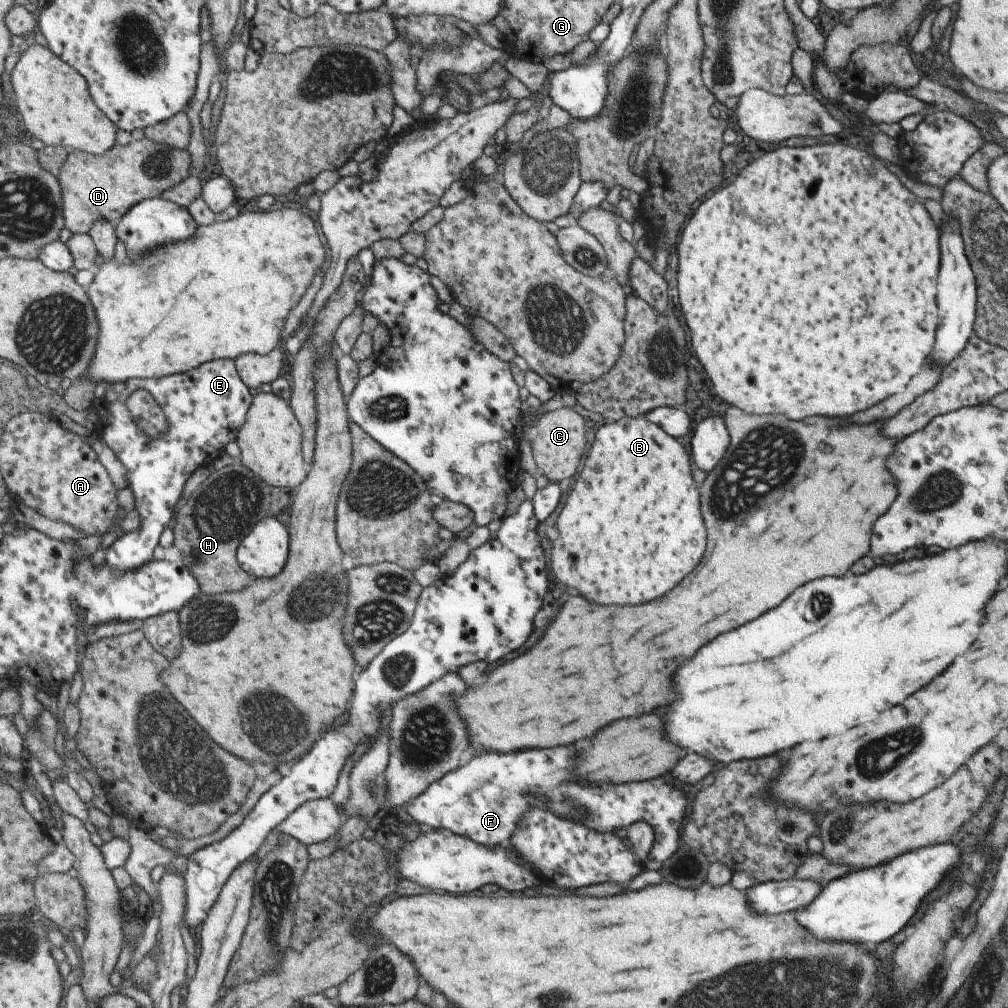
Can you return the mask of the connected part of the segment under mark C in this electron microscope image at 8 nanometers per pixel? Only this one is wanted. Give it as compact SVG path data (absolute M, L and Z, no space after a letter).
M561 407L543 413L534 424L530 438L532 458L541 474L551 483L569 480L579 466L585 446L585 422L571 407Z

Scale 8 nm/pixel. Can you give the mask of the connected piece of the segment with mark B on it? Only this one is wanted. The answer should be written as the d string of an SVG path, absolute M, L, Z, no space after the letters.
M623 417L599 426L593 436L591 448L583 460L583 468L573 488L567 493L565 504L553 524L558 532L558 538L552 541L549 552L549 558L551 558L549 568L553 576L564 586L575 588L581 596L585 596L587 600L595 604L615 604L615 606L641 604L641 602L655 600L663 596L667 590L671 590L685 574L689 574L697 566L705 550L705 528L703 528L703 520L699 512L699 493L689 471L689 462L689 456L681 446L680 440L669 436L660 426L650 423L645 417Z

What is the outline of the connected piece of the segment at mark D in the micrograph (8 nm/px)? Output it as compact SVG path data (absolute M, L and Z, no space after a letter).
M146 136L126 145L116 144L104 155L72 150L58 174L64 194L66 228L74 235L89 233L100 219L116 225L135 205L161 197L166 190L192 176L193 166L189 149L156 143Z

